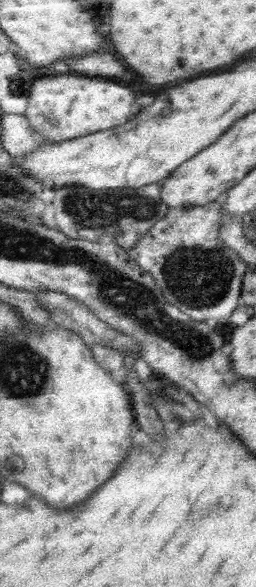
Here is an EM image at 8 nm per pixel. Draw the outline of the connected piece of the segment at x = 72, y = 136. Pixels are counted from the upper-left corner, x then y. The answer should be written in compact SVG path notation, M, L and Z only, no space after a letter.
M50 75L42 77L27 94L29 107L25 112L34 131L48 141L70 141L112 128L136 119L143 111L138 105L138 97L130 87L98 77L78 77L78 75Z

